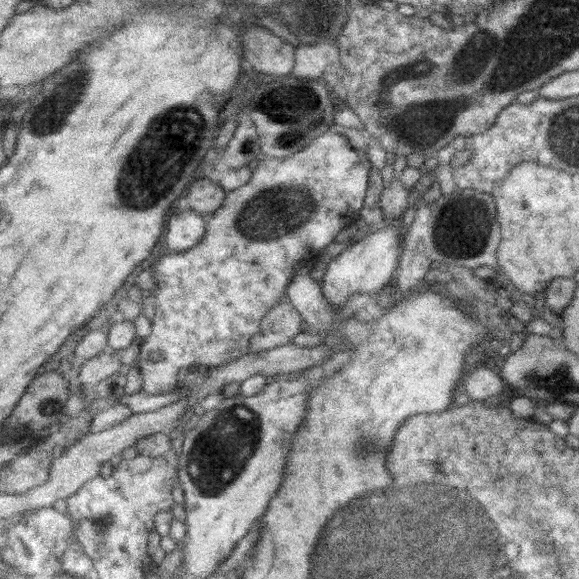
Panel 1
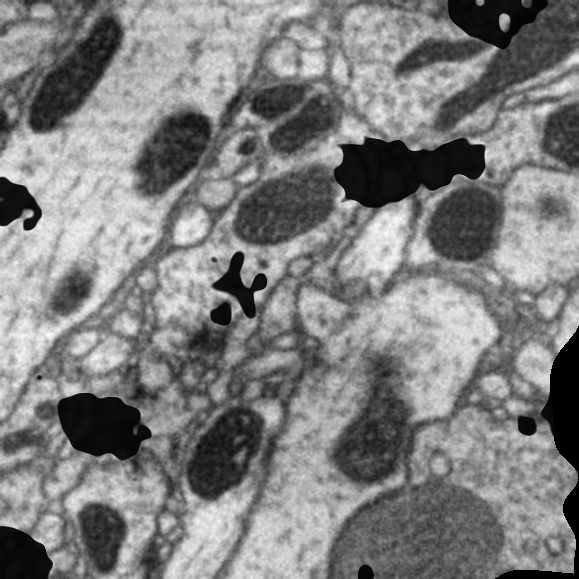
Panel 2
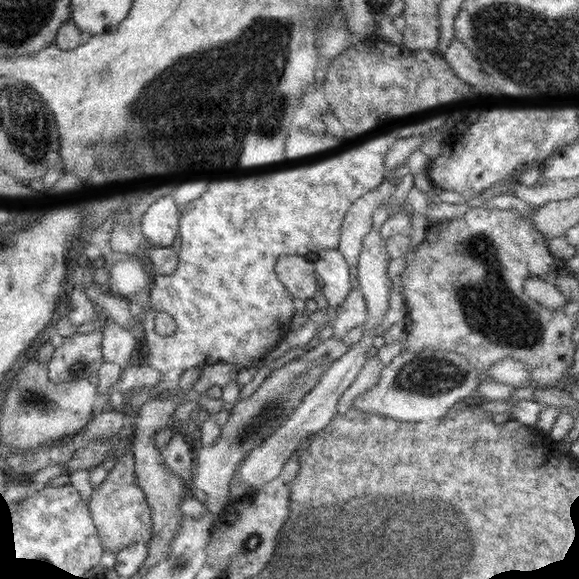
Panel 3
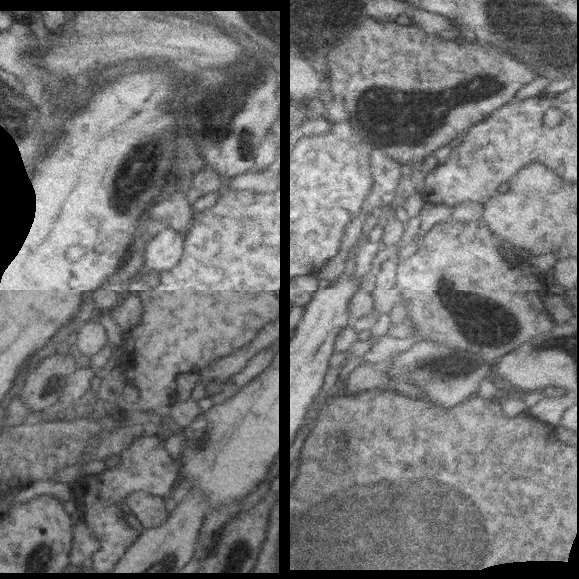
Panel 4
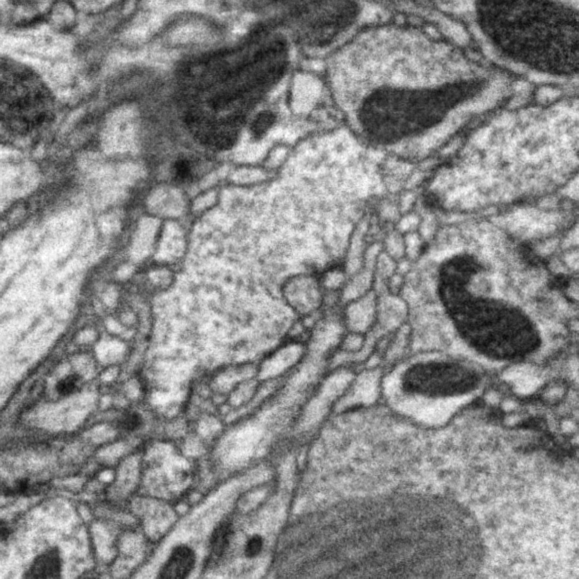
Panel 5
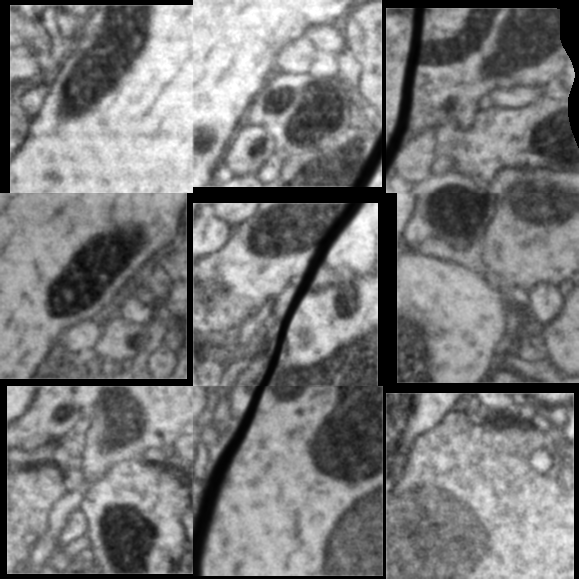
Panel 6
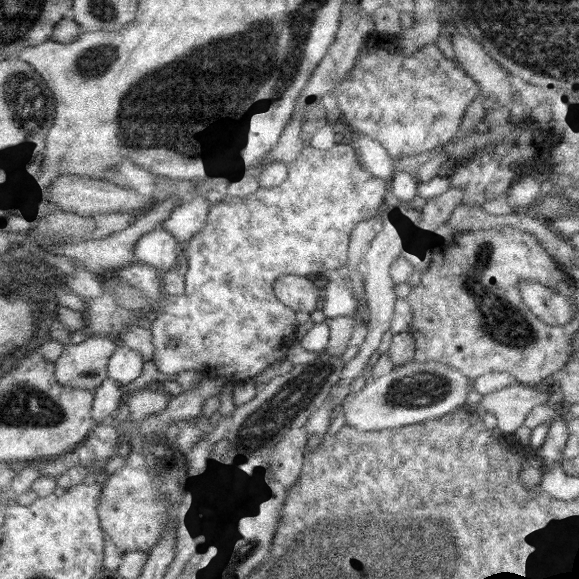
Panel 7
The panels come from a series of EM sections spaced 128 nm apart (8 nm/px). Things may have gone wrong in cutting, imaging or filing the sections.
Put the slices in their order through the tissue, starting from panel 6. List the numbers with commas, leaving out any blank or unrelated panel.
6, 2, 1, 4, 5, 3, 7

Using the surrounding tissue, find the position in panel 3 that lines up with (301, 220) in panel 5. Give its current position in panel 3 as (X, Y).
(298, 197)

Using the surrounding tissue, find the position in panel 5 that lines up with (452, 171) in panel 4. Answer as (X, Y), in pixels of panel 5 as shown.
(454, 171)

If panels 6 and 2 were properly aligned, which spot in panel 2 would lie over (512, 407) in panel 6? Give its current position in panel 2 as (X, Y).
(526, 404)

